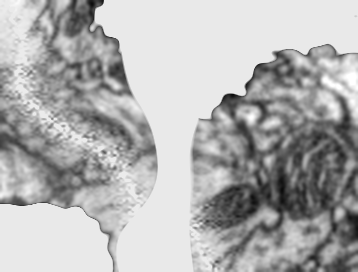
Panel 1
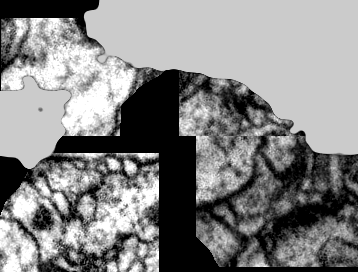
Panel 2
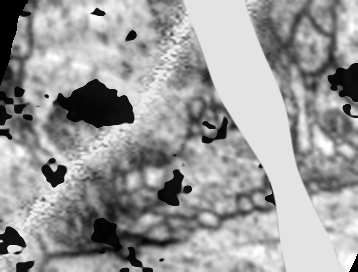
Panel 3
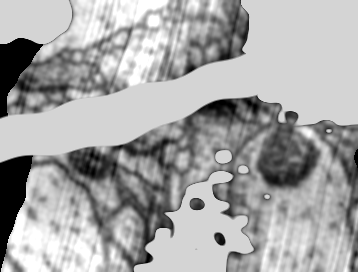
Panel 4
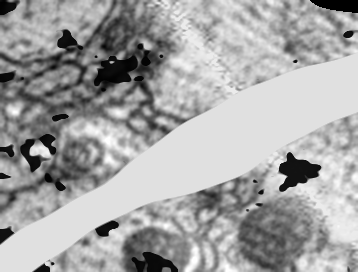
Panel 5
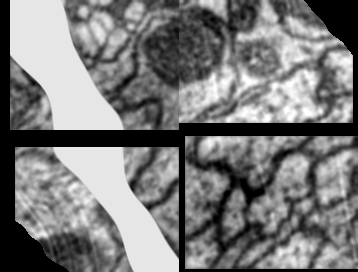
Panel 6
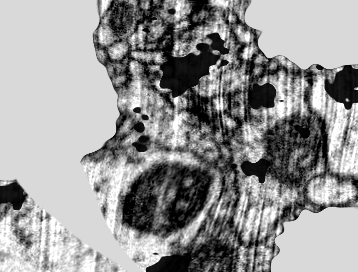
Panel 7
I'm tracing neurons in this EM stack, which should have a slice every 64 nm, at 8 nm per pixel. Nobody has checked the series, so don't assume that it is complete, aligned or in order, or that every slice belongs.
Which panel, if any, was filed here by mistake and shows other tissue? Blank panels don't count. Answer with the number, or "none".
6

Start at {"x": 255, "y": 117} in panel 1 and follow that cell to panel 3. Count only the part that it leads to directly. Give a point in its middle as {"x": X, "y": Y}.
{"x": 153, "y": 173}

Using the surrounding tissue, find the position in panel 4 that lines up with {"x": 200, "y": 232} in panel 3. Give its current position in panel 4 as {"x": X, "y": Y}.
{"x": 161, "y": 5}

